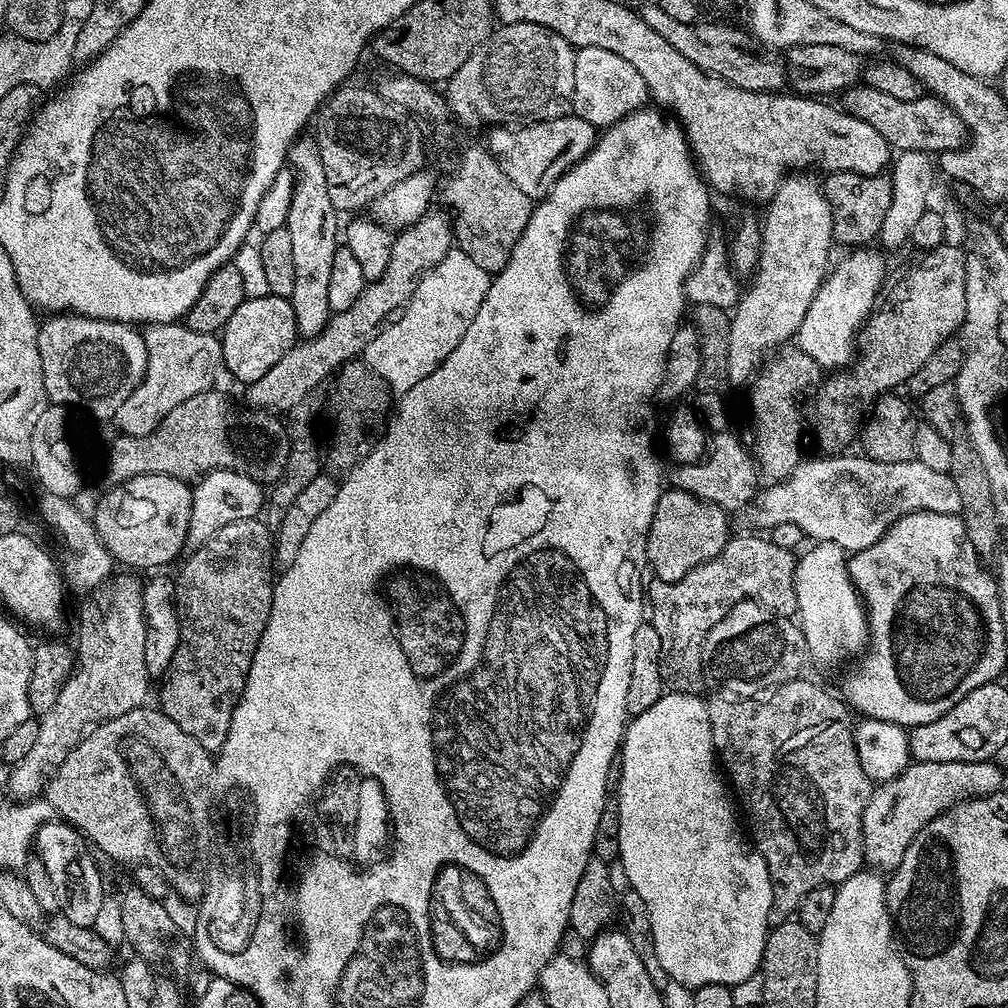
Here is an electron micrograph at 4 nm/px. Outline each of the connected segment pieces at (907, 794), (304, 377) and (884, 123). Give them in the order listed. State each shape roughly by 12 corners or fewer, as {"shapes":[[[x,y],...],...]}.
{"shapes":[[[992,760],[909,763],[862,814],[864,864],[895,872],[914,834],[1004,787]],[[429,214],[399,229],[382,278],[286,350],[247,403],[283,414],[402,318],[453,251]],[[857,82],[843,111],[892,150],[957,152],[968,128],[931,94],[903,100]]]}

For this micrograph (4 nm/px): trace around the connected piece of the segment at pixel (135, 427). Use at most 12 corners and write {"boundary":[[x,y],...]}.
{"boundary":[[149,324],[144,380],[114,417],[150,434],[209,391],[223,367],[215,334]]}

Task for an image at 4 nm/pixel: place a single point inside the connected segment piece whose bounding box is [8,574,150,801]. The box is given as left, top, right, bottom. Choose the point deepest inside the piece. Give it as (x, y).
(110, 678)

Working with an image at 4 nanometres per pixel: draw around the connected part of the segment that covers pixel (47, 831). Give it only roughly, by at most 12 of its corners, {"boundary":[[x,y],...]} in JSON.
{"boundary":[[43,823],[34,852],[60,912],[92,926],[105,893],[97,857],[71,824]]}

